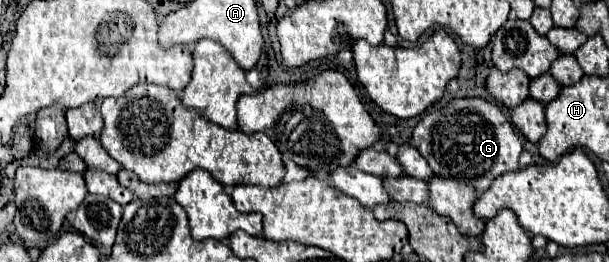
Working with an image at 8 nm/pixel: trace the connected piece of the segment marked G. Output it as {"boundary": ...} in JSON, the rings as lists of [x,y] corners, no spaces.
{"boundary":[[[456,98],[448,106],[432,110],[414,128],[412,146],[428,160],[428,164],[436,176],[462,180],[468,186],[476,188],[480,194],[484,194],[484,190],[488,190],[492,186],[494,178],[498,178],[500,174],[506,174],[508,170],[520,170],[518,158],[522,154],[522,140],[520,140],[516,128],[494,102],[484,100],[484,98]]]}

